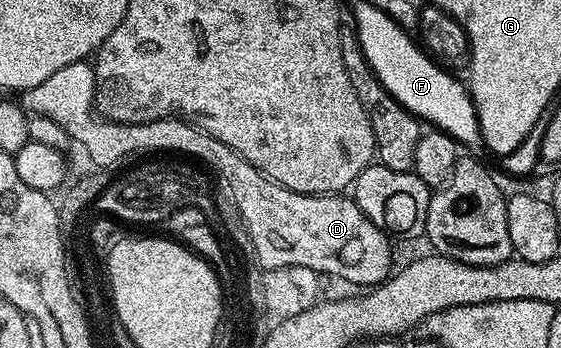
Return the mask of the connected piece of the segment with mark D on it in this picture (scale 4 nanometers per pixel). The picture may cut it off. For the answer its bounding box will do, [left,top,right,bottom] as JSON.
[18,61,394,289]

